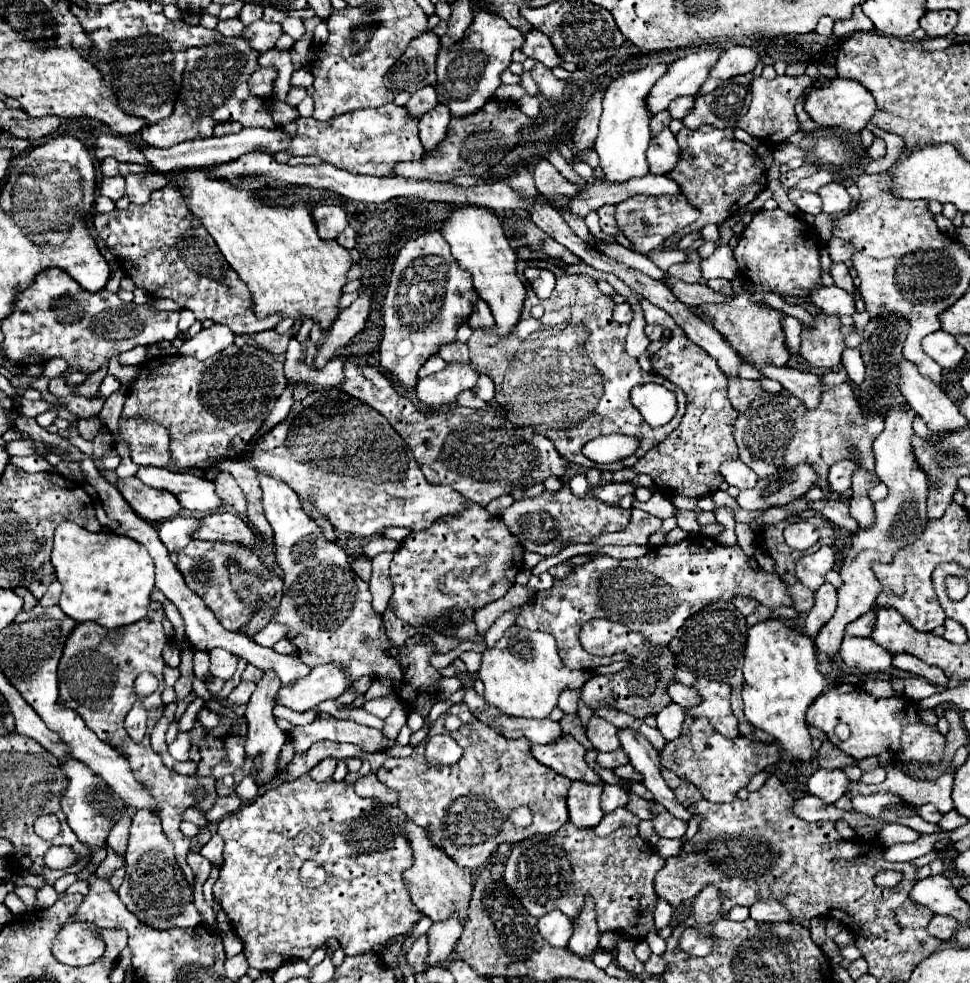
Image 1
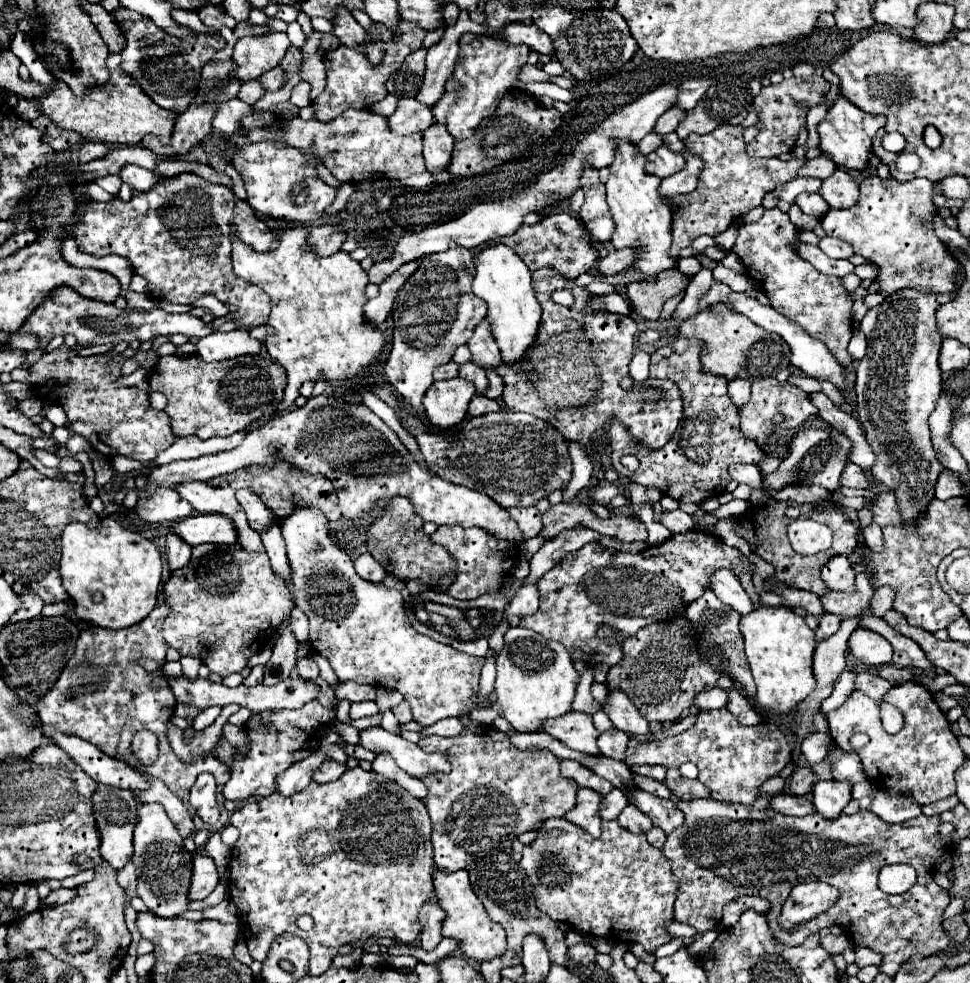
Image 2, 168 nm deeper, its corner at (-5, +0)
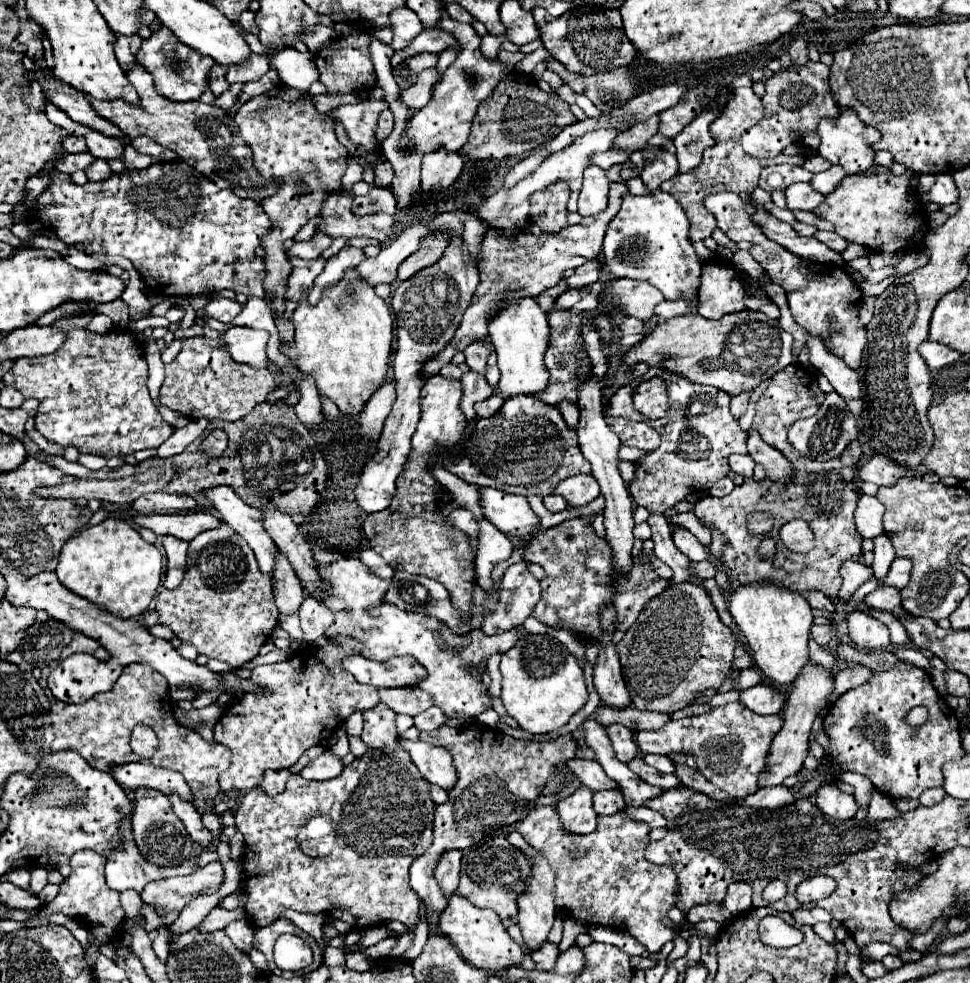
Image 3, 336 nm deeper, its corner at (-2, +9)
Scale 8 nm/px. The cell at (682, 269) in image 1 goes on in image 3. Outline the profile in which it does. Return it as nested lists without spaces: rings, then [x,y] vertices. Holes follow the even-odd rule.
[[[616,279],[604,289],[600,297],[600,309],[604,313],[624,311],[640,321],[648,321],[654,315],[654,307],[662,303],[664,297],[646,281]]]

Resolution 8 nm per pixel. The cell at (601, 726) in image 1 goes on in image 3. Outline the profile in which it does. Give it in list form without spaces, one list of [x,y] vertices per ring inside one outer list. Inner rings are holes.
[[[608,725],[606,731],[608,731],[608,737],[612,741],[614,753],[622,763],[628,763],[630,759],[636,757],[638,747],[634,743],[634,733],[628,727],[624,727],[624,725]]]

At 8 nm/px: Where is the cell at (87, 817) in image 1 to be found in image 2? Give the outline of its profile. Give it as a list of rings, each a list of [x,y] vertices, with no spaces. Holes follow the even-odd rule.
[[[99,784],[97,792],[93,794],[93,810],[101,834],[101,856],[115,870],[121,870],[133,856],[133,828],[137,822],[137,798],[129,790],[119,790],[113,786]]]

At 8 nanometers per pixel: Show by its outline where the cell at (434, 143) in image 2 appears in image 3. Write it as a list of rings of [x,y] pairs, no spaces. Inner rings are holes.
[[[436,149],[432,153],[422,155],[422,189],[424,191],[440,191],[448,189],[460,175],[464,167],[464,159],[456,153]]]

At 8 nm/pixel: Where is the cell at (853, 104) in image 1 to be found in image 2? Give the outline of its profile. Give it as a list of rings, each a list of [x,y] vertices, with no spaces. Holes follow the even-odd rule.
[[[839,96],[833,102],[833,106],[829,108],[825,120],[817,126],[819,138],[821,138],[819,148],[823,150],[823,154],[829,154],[829,158],[833,158],[833,162],[837,166],[845,166],[851,170],[865,170],[869,166],[873,138],[875,138],[877,130],[883,126],[885,126],[885,118],[871,116],[871,114],[859,110],[855,104],[851,104],[843,96]]]

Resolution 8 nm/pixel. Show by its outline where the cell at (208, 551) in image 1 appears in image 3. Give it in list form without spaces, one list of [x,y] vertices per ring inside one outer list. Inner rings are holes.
[[[226,525],[216,531],[200,533],[190,541],[184,579],[176,589],[162,589],[158,593],[156,611],[160,615],[160,623],[170,627],[182,643],[190,643],[198,649],[198,653],[204,653],[210,659],[220,659],[232,667],[252,661],[278,623],[278,609],[272,601],[272,579],[258,569],[254,551],[246,545],[246,541]]]

